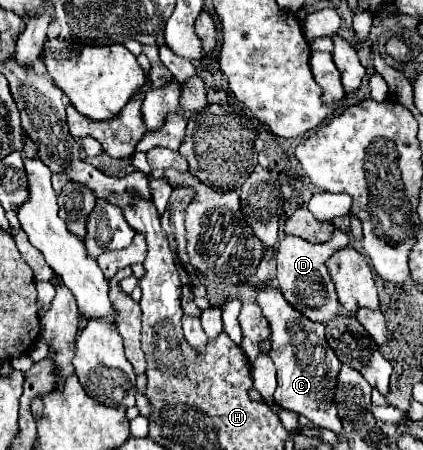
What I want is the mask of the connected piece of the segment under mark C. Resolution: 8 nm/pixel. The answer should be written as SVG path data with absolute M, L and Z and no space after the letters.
M258 286L256 302L262 308L264 318L268 320L272 330L272 348L268 356L278 370L278 388L274 392L274 400L282 408L306 416L318 428L328 428L334 434L340 434L342 424L334 406L334 386L340 370L340 360L326 342L324 326L320 322L306 320L302 312L292 308L280 288Z

